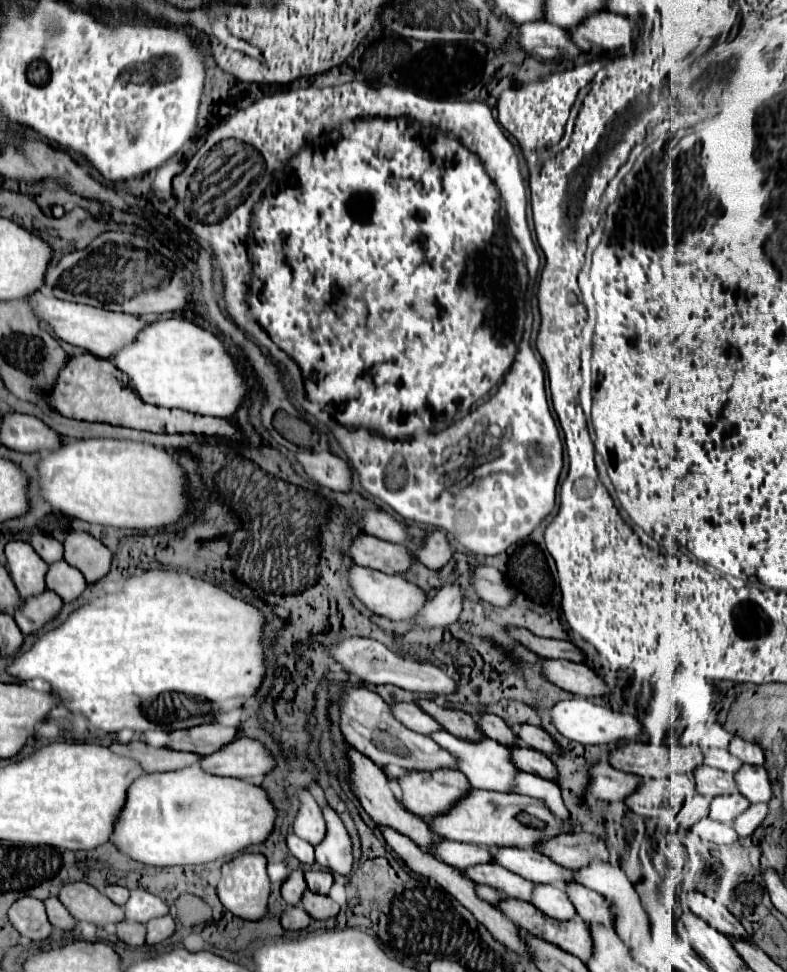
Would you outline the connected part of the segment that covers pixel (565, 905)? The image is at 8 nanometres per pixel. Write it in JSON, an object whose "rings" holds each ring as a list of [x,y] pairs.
{"rings":[[[535,883],[531,903],[539,911],[543,911],[545,915],[549,915],[553,919],[569,921],[569,919],[573,919],[577,915],[575,907],[565,897],[565,891],[559,889],[559,887],[555,887],[555,885],[549,885],[549,883]]]}

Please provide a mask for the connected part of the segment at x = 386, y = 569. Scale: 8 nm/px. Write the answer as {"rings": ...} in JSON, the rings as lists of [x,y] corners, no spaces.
{"rings":[[[357,533],[351,539],[349,555],[357,565],[371,567],[389,575],[407,571],[413,561],[411,553],[403,545],[383,541],[367,533]]]}

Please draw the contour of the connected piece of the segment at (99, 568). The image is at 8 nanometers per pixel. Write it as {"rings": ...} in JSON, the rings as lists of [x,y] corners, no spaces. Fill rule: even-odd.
{"rings":[[[69,531],[65,541],[65,561],[73,567],[77,567],[87,583],[93,583],[101,579],[111,565],[113,553],[93,535],[87,535],[83,531]]]}

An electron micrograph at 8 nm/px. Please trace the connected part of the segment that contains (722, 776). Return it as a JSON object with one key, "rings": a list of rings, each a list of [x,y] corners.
{"rings":[[[702,765],[693,771],[693,779],[697,793],[705,797],[713,798],[725,793],[735,793],[735,783],[731,775],[725,771]]]}

